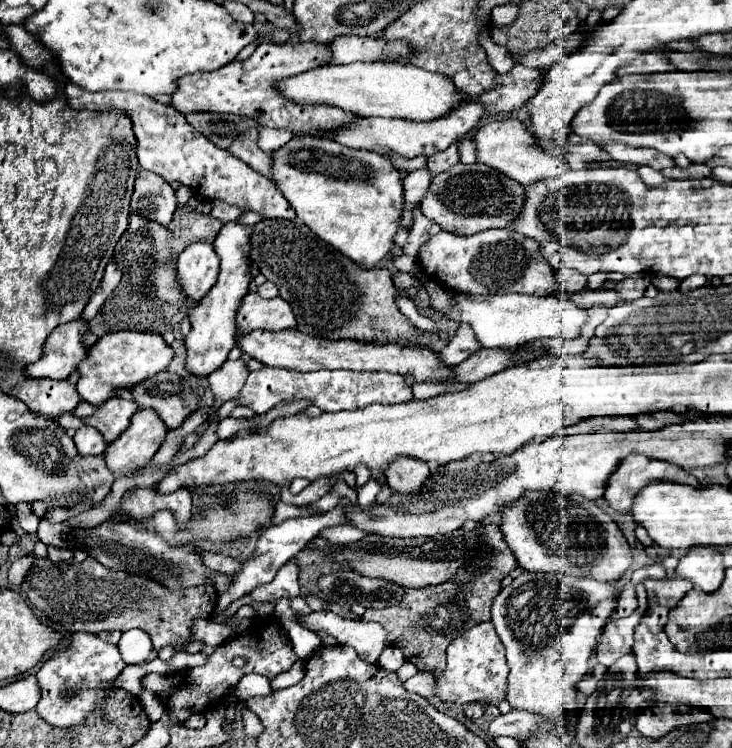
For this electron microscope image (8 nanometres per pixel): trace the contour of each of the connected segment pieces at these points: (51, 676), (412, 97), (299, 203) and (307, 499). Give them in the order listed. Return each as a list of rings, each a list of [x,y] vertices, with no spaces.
[[[72,633],[70,645],[54,651],[36,673],[40,687],[40,701],[36,705],[38,715],[44,715],[44,721],[54,727],[82,725],[92,713],[104,709],[106,697],[114,689],[114,679],[124,667],[126,663],[116,645],[110,645],[92,633]]]
[[[358,61],[350,65],[322,65],[300,75],[280,79],[274,87],[282,97],[298,105],[334,105],[360,117],[406,117],[412,121],[442,117],[442,113],[448,113],[452,105],[468,99],[450,85],[446,75],[402,63]]]
[[[294,135],[284,147],[274,153],[274,177],[278,177],[278,189],[296,211],[296,217],[322,241],[338,249],[344,257],[352,259],[364,269],[374,269],[392,251],[394,235],[400,229],[404,211],[404,187],[402,175],[388,157],[348,149],[330,139],[312,135]]]
[[[324,477],[322,481],[314,481],[314,485],[308,485],[306,489],[302,489],[298,495],[292,495],[289,487],[285,487],[280,491],[280,499],[286,504],[310,505],[322,499],[326,493],[330,493],[332,487],[334,487],[334,477]]]

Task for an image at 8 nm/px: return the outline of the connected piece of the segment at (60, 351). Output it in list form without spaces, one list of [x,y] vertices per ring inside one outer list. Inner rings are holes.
[[[84,319],[58,325],[58,329],[54,329],[54,333],[46,339],[42,359],[26,367],[26,373],[32,377],[66,379],[86,357],[84,335],[88,331],[88,321]]]

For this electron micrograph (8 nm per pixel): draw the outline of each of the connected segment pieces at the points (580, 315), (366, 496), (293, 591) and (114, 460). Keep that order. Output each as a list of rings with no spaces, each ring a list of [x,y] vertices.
[[[430,281],[428,295],[436,311],[444,313],[452,321],[470,323],[482,349],[514,351],[520,345],[540,337],[576,339],[580,337],[582,325],[588,321],[584,307],[560,295],[536,297],[536,295],[510,293],[510,295],[490,295],[490,297],[462,297],[460,293],[442,289],[442,285],[438,285],[436,281]]]
[[[369,480],[365,485],[355,488],[358,494],[357,503],[361,508],[376,502],[376,497],[381,491],[381,486],[376,480]]]
[[[288,561],[278,575],[274,577],[272,583],[256,587],[250,593],[252,601],[276,601],[278,597],[288,595],[288,597],[298,597],[300,595],[300,587],[298,587],[298,567],[294,561]]]
[[[140,407],[130,419],[130,427],[110,443],[104,459],[116,477],[148,465],[152,455],[166,439],[168,427],[154,409]]]

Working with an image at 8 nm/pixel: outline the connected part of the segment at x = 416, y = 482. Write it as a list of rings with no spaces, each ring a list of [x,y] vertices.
[[[394,461],[386,475],[388,487],[398,495],[414,495],[430,477],[430,467],[422,461]]]

